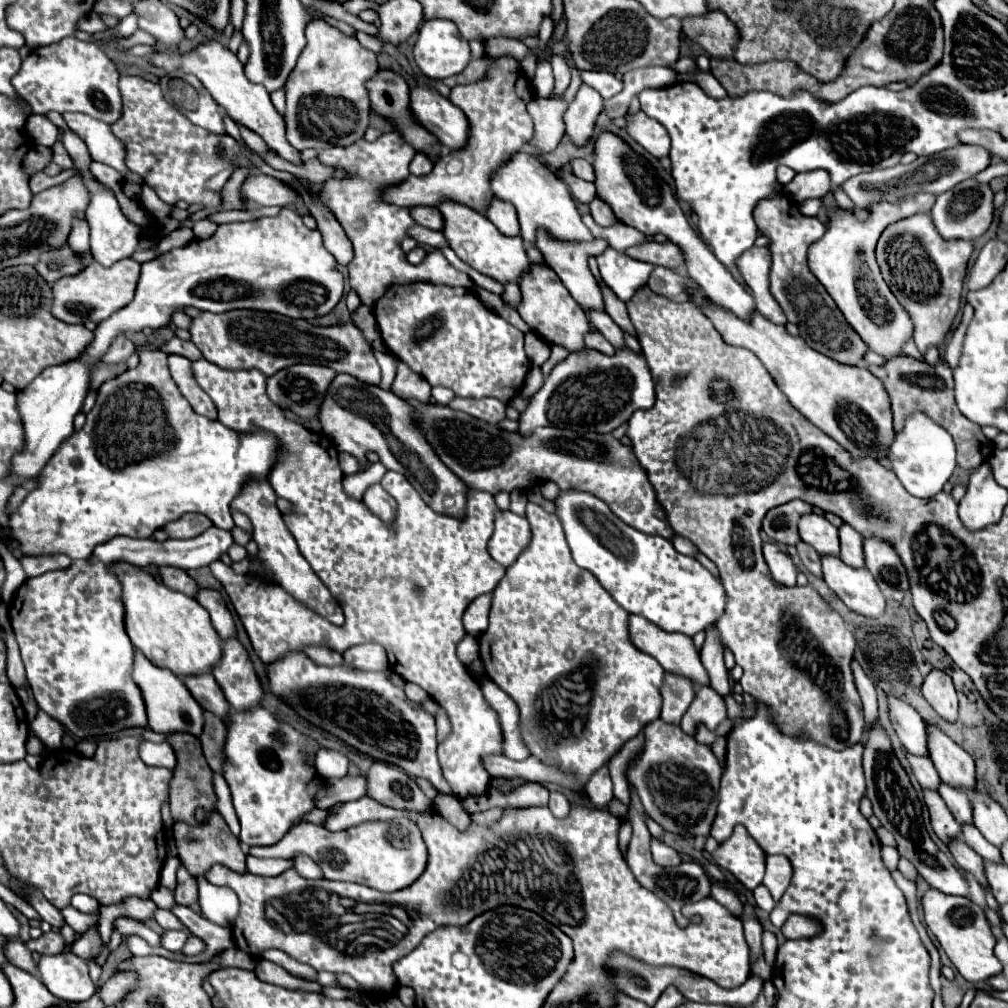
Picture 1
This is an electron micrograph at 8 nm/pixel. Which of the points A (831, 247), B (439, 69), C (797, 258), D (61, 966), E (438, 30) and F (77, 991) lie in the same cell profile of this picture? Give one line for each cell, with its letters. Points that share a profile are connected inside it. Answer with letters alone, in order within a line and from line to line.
A
B E
C
D F

